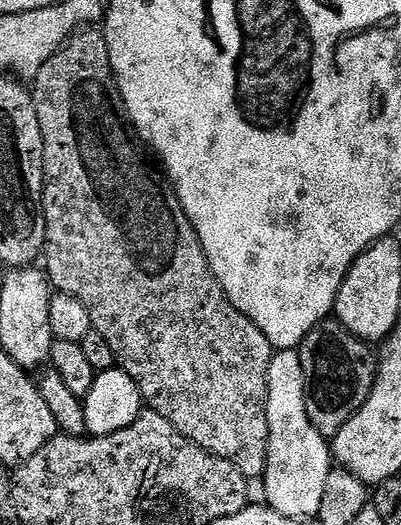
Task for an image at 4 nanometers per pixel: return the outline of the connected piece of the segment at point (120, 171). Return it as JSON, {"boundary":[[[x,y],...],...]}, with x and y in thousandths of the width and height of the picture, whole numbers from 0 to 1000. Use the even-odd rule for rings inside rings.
{"boundary":[[[195,61],[185,70],[172,72],[160,88],[152,88],[140,101],[125,109],[120,122],[110,122],[110,130],[100,130],[100,137],[80,152],[80,177],[85,183],[85,204],[90,206],[90,221],[100,229],[100,251],[110,267],[110,320],[115,322],[115,349],[105,360],[105,402],[115,413],[115,472],[110,478],[110,512],[130,539],[137,554],[180,564],[190,571],[200,571],[200,579],[209,579],[209,587],[219,587],[219,602],[232,634],[259,640],[259,648],[269,648],[269,657],[279,661],[284,672],[284,688],[319,716],[329,716],[329,724],[344,735],[344,745],[354,750],[357,768],[382,787],[409,792],[414,804],[424,804],[446,819],[454,829],[469,838],[479,838],[499,853],[509,853],[521,865],[539,867],[541,872],[556,872],[579,882],[599,901],[611,903],[616,912],[651,912],[663,899],[663,870],[668,869],[668,853],[673,851],[673,825],[668,823],[668,792],[663,790],[663,733],[668,731],[668,701],[673,699],[673,684],[683,680],[688,669],[676,659],[673,650],[658,640],[658,632],[648,632],[648,625],[638,625],[638,617],[628,617],[628,610],[618,610],[618,602],[608,602],[586,583],[569,571],[564,558],[554,554],[554,543],[539,533],[539,526],[524,514],[519,495],[509,488],[509,472],[499,465],[499,457],[489,450],[489,442],[479,434],[479,427],[469,419],[469,411],[459,404],[459,396],[449,389],[449,381],[436,373],[434,364],[416,341],[409,337],[406,326],[399,322],[397,310],[379,305],[369,291],[367,280],[359,276],[352,263],[344,261],[344,250],[337,248],[324,223],[314,211],[309,190],[294,173],[294,152],[284,147],[284,131],[274,120],[269,107],[269,91],[264,90],[262,63],[214,65],[224,61]]]}

